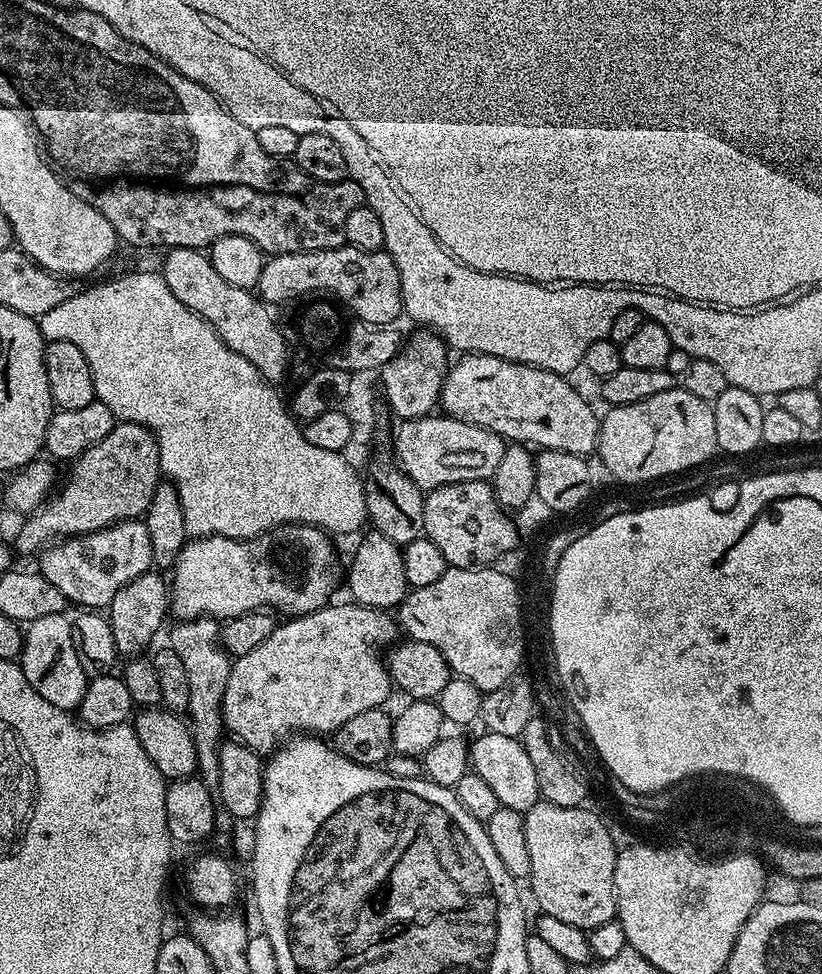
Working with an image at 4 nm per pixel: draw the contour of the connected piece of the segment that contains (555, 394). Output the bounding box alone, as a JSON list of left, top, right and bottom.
[439,352,600,458]

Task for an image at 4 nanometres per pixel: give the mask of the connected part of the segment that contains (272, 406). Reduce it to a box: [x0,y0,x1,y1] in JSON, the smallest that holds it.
[38,272,368,540]

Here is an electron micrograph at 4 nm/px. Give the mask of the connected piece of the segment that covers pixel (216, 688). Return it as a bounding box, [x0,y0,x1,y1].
[166,619,232,765]

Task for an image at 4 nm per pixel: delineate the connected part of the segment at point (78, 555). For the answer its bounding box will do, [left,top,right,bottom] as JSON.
[38,518,153,610]

